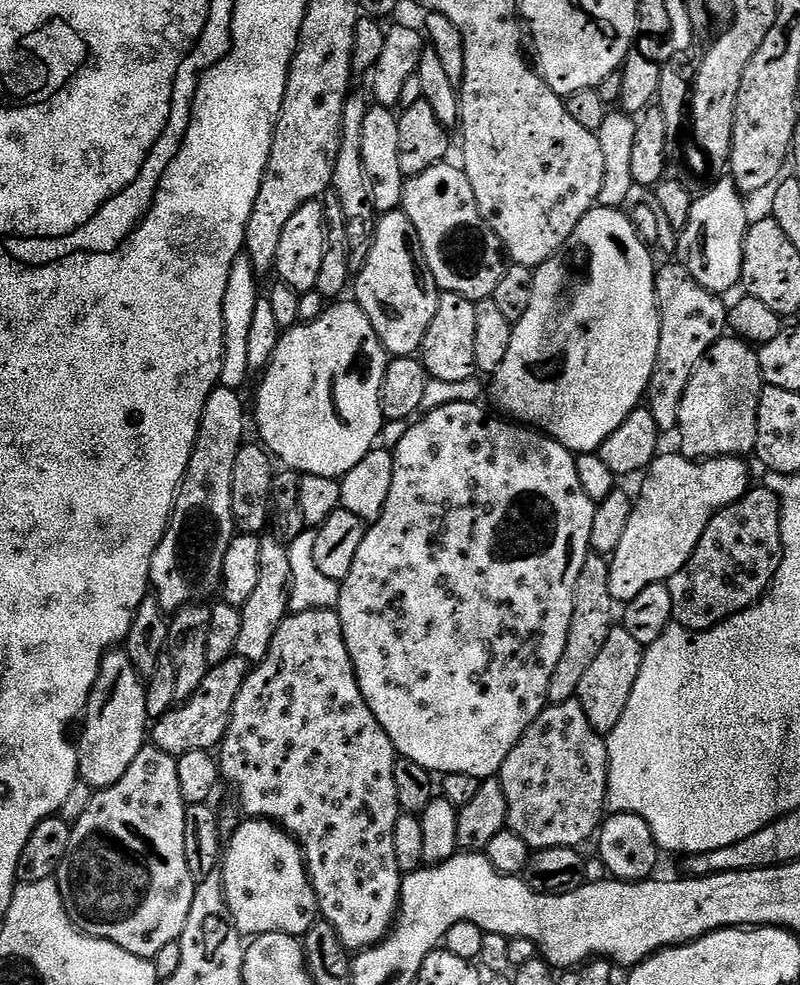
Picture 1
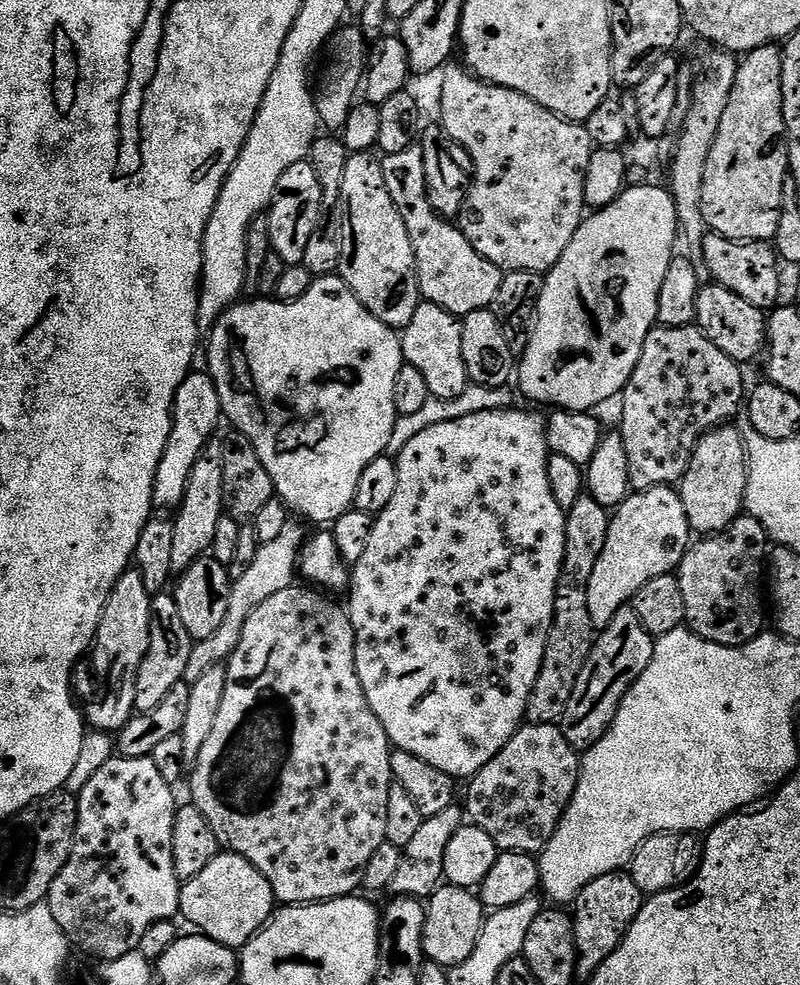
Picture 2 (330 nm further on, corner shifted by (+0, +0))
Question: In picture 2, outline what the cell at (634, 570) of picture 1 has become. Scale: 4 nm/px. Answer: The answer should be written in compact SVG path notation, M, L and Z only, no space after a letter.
M675 487L645 488L633 491L620 507L611 513L606 534L606 546L602 546L602 554L598 563L594 565L594 574L590 574L590 622L597 630L603 630L608 625L610 618L618 614L631 602L655 576L666 576L675 573L680 567L680 560L690 547L690 529L686 518L686 506L682 506L682 498Z

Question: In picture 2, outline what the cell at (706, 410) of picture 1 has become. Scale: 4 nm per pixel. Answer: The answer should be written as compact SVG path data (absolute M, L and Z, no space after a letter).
M721 426L700 437L688 472L679 482L682 506L686 506L689 529L701 537L726 530L745 511L744 495L748 481L748 452L739 427Z

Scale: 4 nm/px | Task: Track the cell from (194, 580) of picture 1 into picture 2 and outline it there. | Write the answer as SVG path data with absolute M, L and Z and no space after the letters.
M193 370L188 373L182 386L178 386L178 394L172 407L172 429L166 442L166 450L162 454L162 462L158 462L158 470L154 478L154 494L152 503L157 509L180 507L186 494L186 486L190 482L190 470L194 470L194 462L202 454L202 450L217 435L222 413L218 390L214 386L211 375L207 371Z

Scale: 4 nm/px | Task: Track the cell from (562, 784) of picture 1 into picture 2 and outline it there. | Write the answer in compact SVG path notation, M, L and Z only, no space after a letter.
M525 723L502 751L467 781L467 819L486 830L501 852L543 852L574 798L581 759L559 726Z

